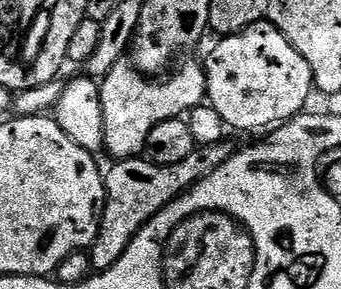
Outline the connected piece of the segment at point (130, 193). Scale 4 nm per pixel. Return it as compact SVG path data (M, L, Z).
M229 140L221 141L219 145L203 145L195 147L192 155L184 159L184 163L172 163L172 167L160 167L145 159L114 161L109 173L105 174L106 202L102 212L100 231L88 252L90 262L95 271L112 267L124 255L128 243L139 231L147 225L156 214L168 203L172 203L181 193L192 188L200 179L204 179L220 163L224 163L236 152L235 146L230 146Z

